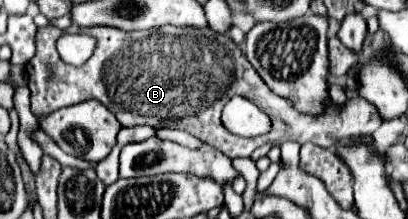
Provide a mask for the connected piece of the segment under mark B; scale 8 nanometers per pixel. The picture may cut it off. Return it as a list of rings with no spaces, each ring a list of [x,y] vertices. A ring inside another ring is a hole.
[[[55,26],[37,30],[37,54],[27,64],[31,110],[37,118],[57,108],[95,98],[117,116],[121,126],[149,124],[153,128],[163,128],[165,122],[171,120],[175,128],[197,136],[231,160],[237,156],[251,156],[251,152],[265,142],[283,144],[293,140],[299,144],[313,142],[321,148],[331,148],[335,142],[351,136],[369,136],[385,122],[371,102],[355,94],[347,96],[343,106],[329,100],[325,112],[319,116],[299,112],[291,100],[277,96],[267,88],[243,56],[241,48],[237,48],[229,36],[221,36],[211,28],[165,26],[159,30],[127,32],[113,26],[77,26],[77,30],[97,38],[97,48],[83,66],[65,64],[57,54],[55,42],[63,30]],[[235,94],[245,96],[271,118],[271,130],[267,134],[241,138],[227,132],[221,124],[219,110],[223,110],[227,100]]]

